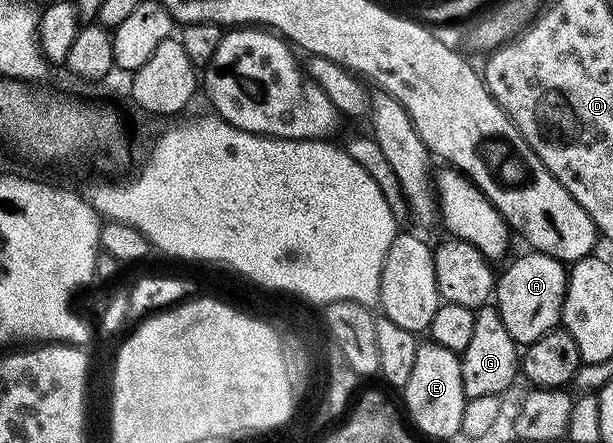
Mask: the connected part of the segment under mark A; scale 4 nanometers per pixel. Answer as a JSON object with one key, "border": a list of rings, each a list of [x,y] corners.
{"border":[[[527,250],[524,253],[524,256],[517,257],[504,272],[498,273],[493,297],[494,307],[498,308],[501,314],[501,322],[505,322],[505,330],[509,330],[515,343],[520,346],[532,344],[534,340],[541,338],[546,332],[554,330],[562,321],[568,273],[563,261],[549,258],[549,254],[541,254],[534,250]]]}

